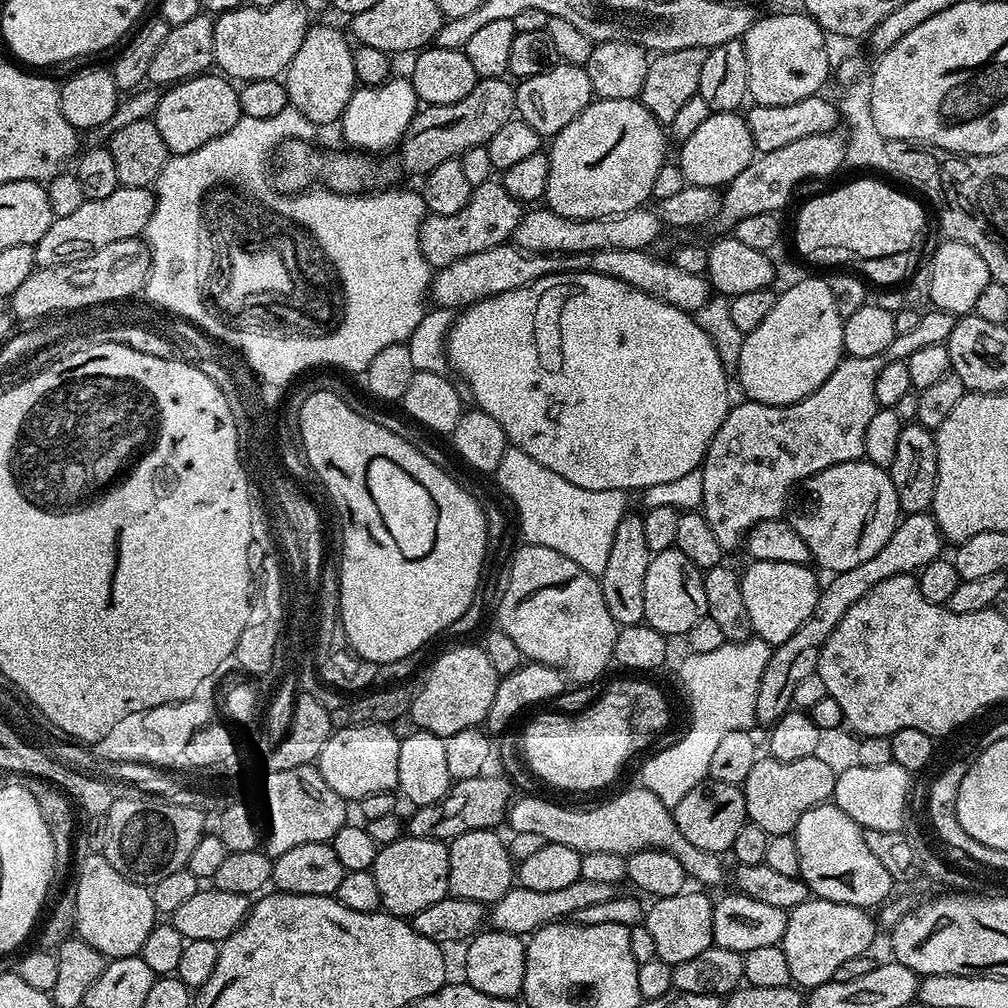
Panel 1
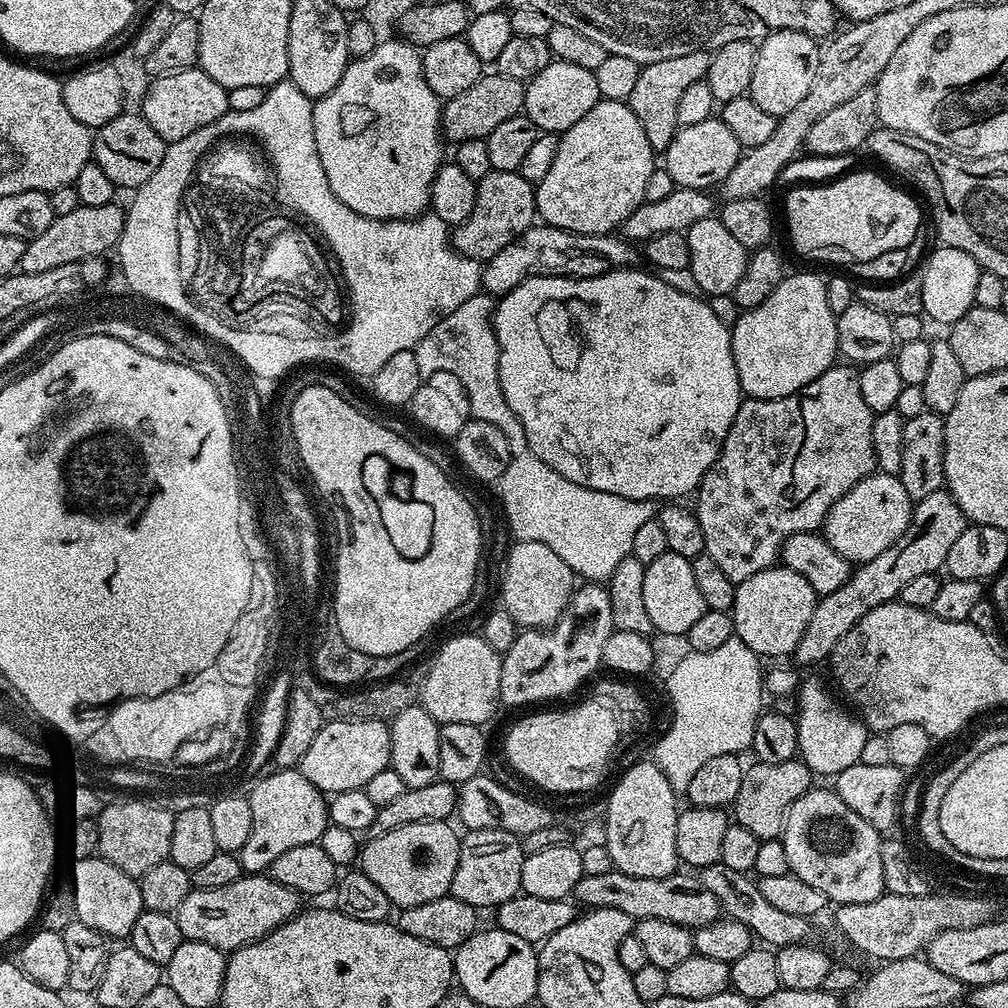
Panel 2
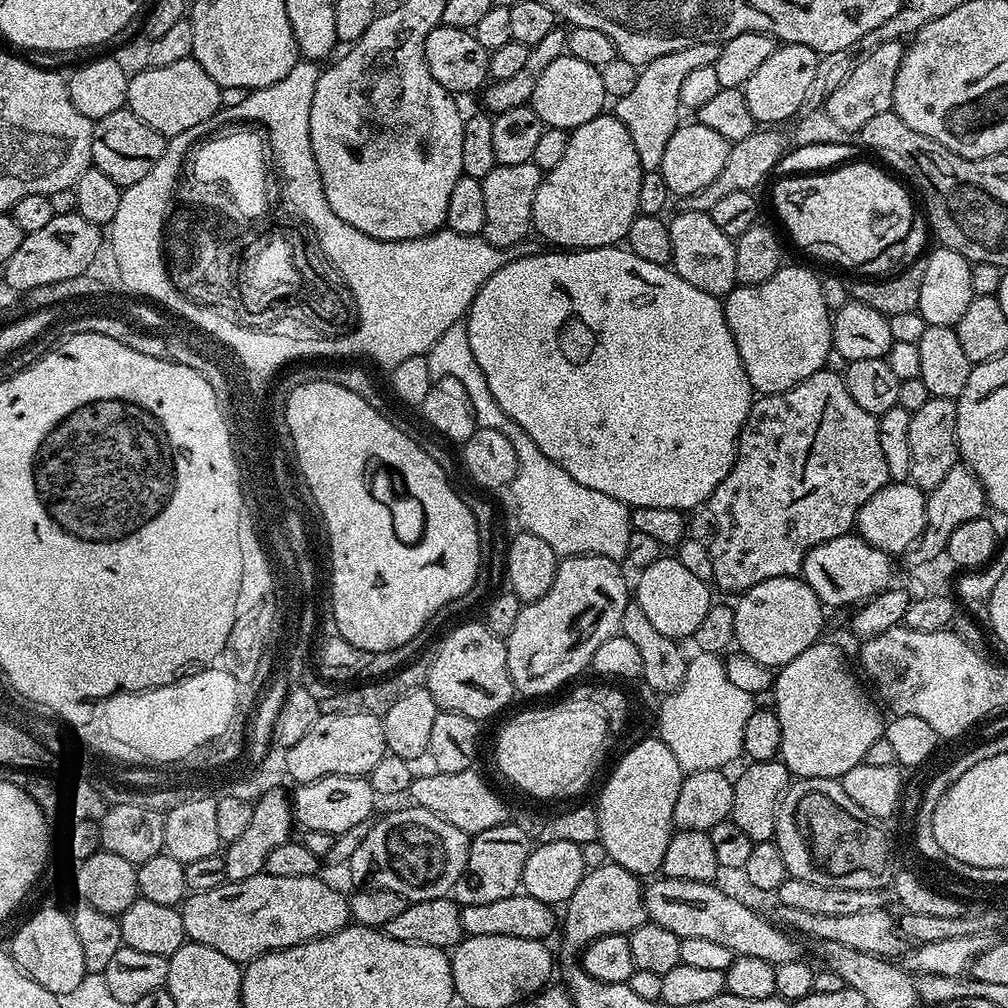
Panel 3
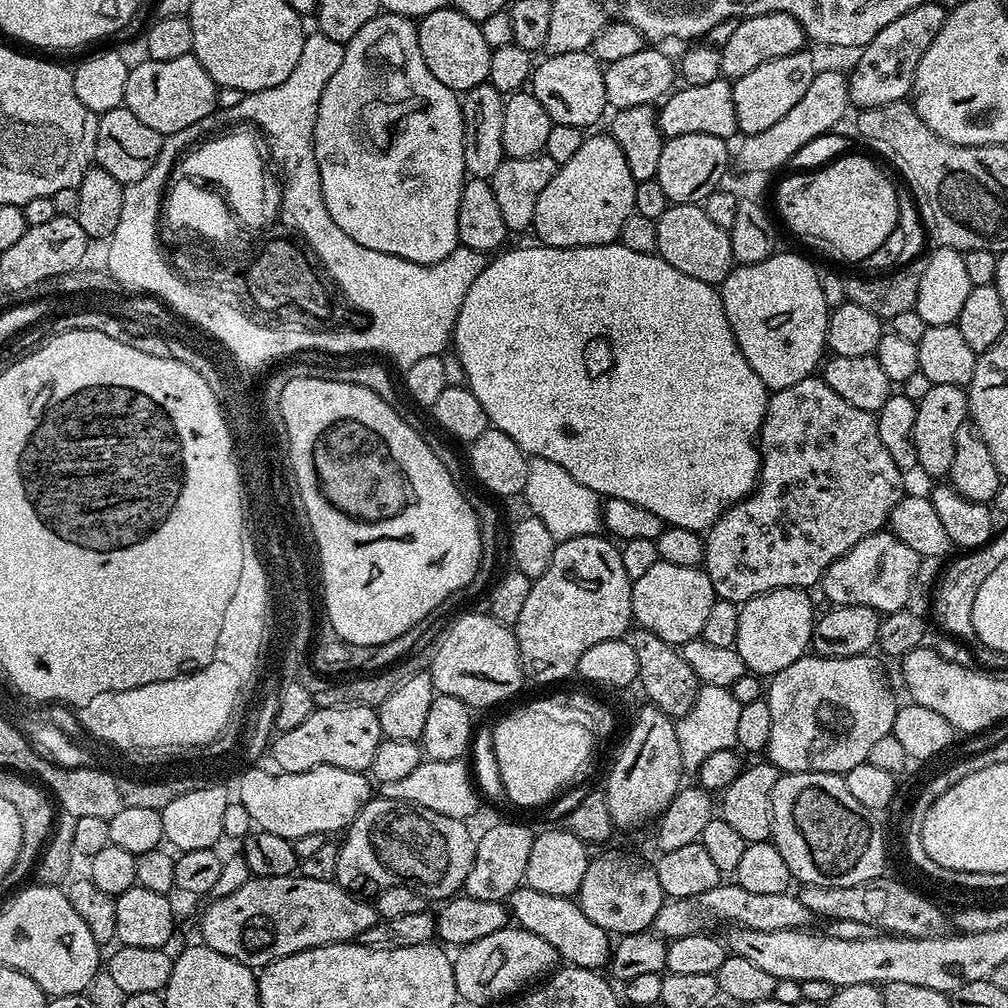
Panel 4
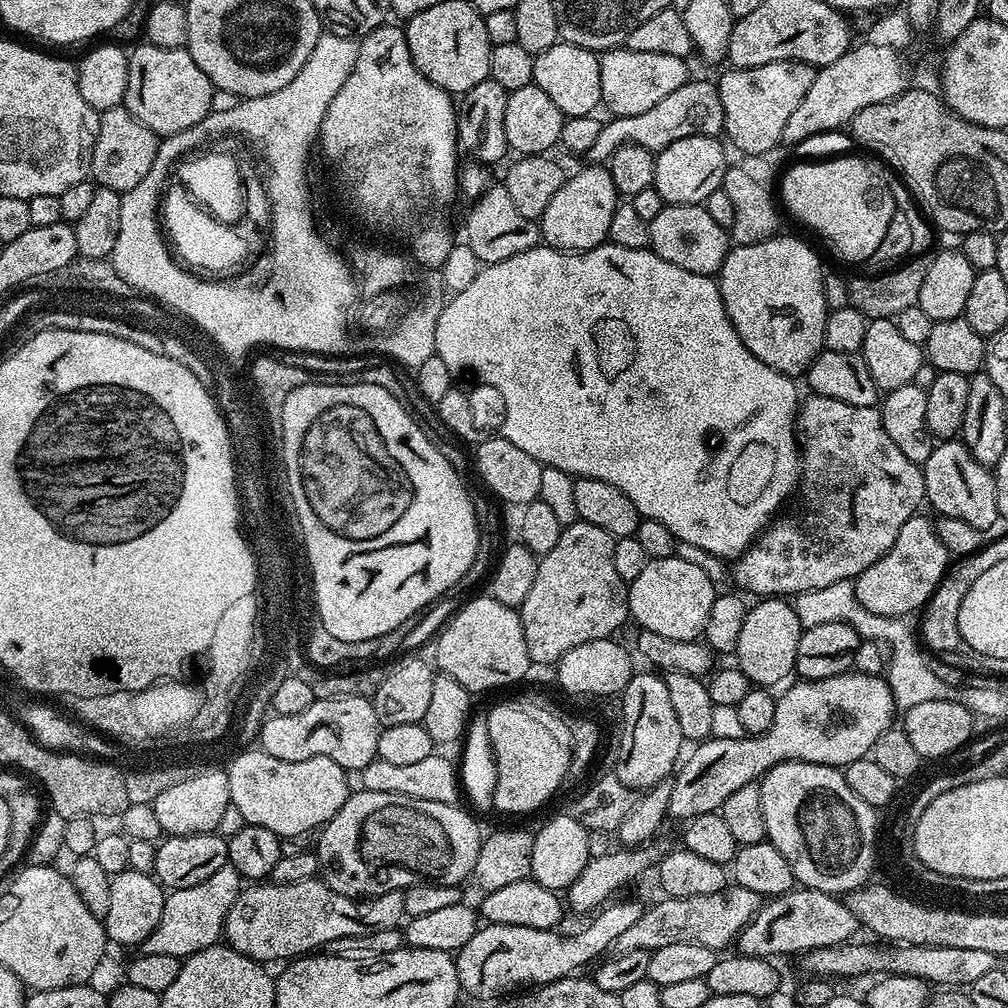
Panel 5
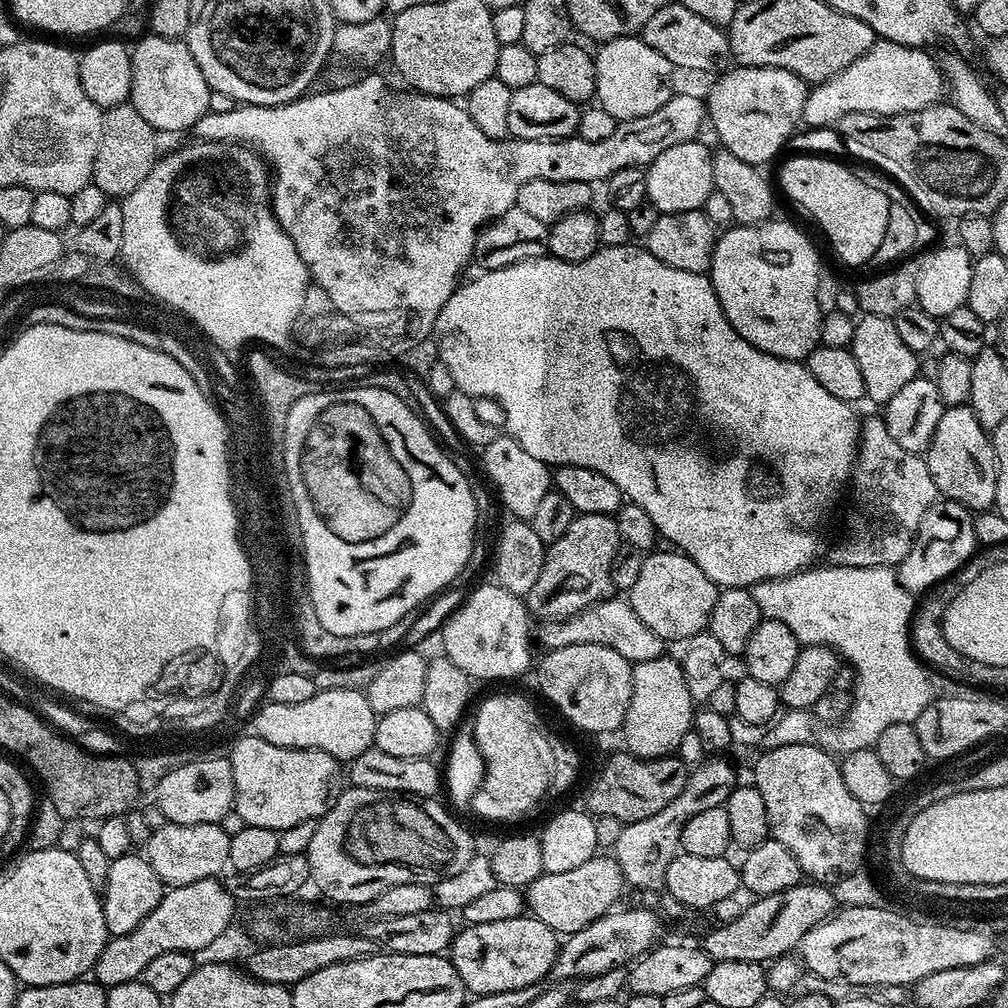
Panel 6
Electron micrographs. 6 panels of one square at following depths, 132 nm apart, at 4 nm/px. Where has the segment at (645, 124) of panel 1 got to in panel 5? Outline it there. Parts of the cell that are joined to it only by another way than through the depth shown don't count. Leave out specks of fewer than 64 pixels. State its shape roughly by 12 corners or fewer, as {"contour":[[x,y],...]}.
{"contour":[[607,167],[567,177],[539,218],[547,247],[605,243],[618,203]]}

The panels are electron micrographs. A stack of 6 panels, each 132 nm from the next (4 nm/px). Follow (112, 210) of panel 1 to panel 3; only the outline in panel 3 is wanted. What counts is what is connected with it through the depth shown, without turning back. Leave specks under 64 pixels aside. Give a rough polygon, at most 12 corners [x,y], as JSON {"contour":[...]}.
{"contour":[[77,212],[27,233],[2,266],[19,294],[85,275],[101,229]]}

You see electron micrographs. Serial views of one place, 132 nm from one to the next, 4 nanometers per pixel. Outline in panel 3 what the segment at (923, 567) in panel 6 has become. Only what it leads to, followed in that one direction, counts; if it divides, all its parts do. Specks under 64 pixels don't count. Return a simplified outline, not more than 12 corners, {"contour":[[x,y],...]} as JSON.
{"contour":[[858,534],[811,548],[802,578],[829,609],[893,583],[889,553]]}

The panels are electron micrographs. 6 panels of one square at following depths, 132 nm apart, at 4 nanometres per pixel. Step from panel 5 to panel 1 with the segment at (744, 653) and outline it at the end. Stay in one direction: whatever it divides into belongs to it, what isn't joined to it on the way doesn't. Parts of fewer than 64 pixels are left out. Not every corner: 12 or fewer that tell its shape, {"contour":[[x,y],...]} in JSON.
{"contour":[[752,560],[740,577],[750,626],[770,645],[808,618],[808,564]]}

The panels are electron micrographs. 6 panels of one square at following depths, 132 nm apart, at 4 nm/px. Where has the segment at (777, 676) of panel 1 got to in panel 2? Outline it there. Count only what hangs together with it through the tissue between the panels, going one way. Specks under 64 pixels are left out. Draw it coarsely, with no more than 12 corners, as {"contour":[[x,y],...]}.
{"contour":[[946,490],[816,601],[793,652],[827,661],[870,609],[939,573],[966,521]]}

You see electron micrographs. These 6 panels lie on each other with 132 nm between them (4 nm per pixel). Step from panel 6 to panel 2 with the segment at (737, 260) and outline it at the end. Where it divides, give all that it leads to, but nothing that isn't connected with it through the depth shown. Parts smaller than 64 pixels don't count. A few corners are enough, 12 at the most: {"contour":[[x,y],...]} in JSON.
{"contour":[[785,275],[731,325],[741,393],[786,398],[837,363],[826,280]]}

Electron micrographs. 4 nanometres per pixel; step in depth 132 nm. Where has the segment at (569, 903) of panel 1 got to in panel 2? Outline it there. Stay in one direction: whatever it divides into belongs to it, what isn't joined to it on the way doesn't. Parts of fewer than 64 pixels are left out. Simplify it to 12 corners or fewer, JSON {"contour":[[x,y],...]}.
{"contour":[[695,875],[583,876],[574,900],[693,930],[722,905]]}

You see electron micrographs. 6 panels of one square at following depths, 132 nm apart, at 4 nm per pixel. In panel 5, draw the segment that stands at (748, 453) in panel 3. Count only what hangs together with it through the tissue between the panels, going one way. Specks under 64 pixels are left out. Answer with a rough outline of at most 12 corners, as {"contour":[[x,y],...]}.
{"contour":[[808,394],[800,501],[730,568],[855,581],[926,500],[879,407]]}

